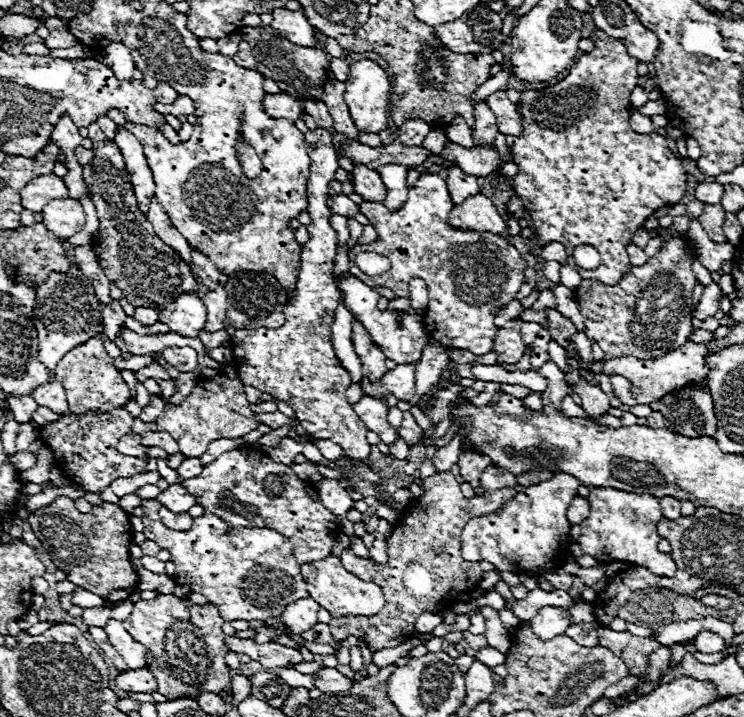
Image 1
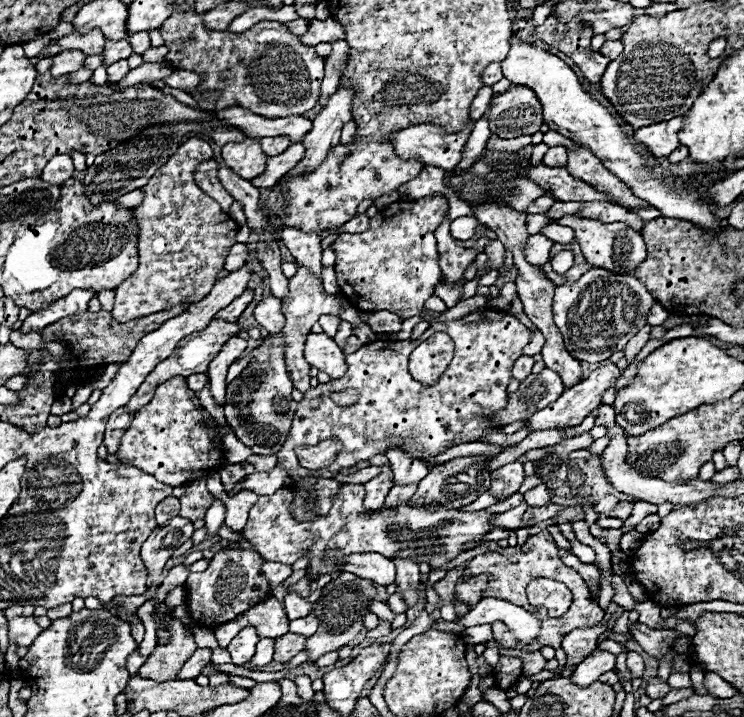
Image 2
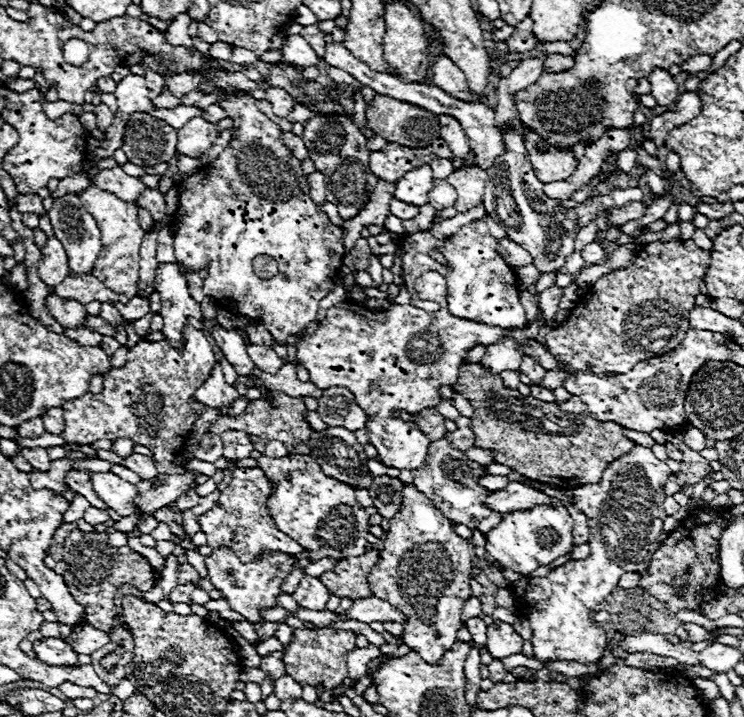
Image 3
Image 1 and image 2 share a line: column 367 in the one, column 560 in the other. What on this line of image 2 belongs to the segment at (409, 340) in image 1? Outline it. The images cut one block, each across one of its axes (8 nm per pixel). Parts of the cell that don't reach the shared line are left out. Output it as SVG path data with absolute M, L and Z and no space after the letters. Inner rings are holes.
M590 268L578 280L556 286L554 320L564 336L568 352L572 352L576 360L602 362L612 352L622 350L628 340L648 324L652 304L656 304L654 296L634 274L616 274L604 268Z

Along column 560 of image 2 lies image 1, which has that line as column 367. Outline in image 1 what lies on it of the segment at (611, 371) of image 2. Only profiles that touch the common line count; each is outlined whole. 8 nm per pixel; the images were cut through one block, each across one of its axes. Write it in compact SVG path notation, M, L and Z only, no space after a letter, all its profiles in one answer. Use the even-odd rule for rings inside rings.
M362 396L352 408L360 416L360 420L364 420L366 428L376 432L384 444L392 444L396 440L396 432L386 420L388 406L384 402L376 400L372 396Z

